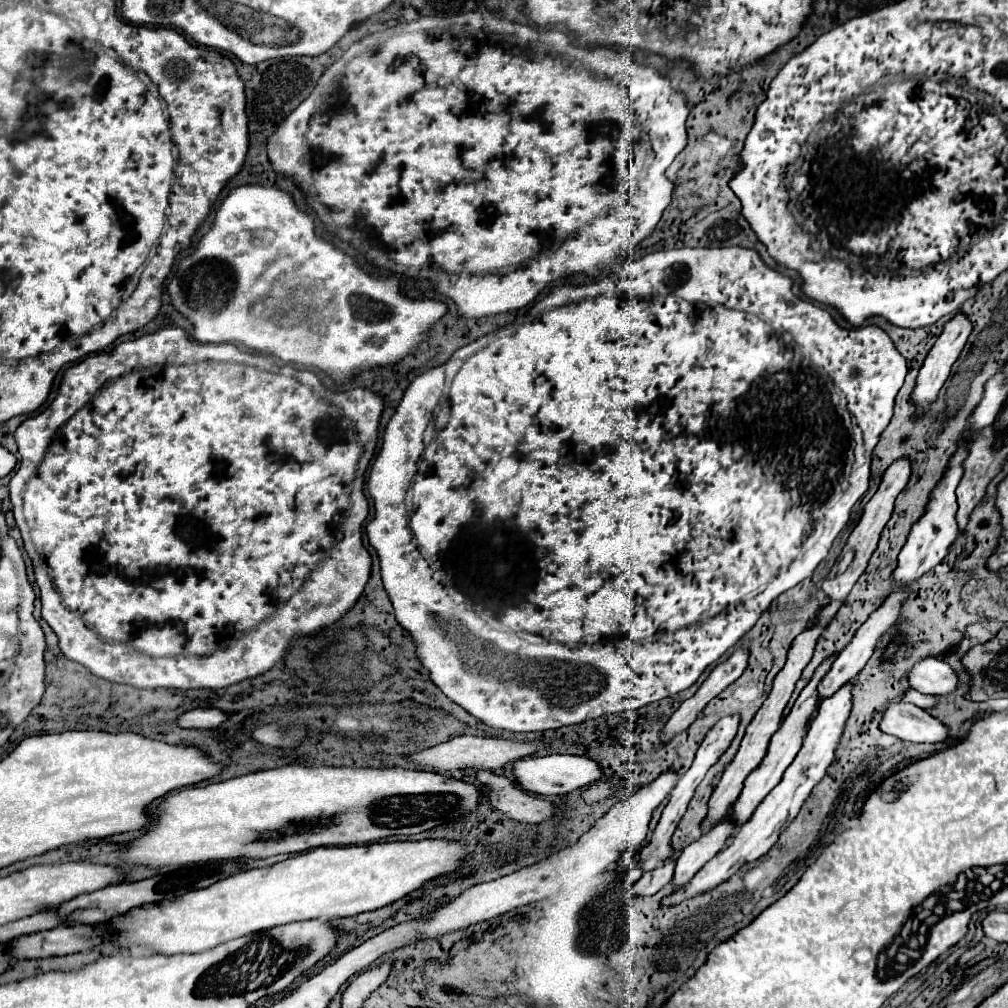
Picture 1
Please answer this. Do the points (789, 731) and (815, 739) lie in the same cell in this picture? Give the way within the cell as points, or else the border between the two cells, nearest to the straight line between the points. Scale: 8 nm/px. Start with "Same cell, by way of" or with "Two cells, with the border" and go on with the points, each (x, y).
Two cells, with the border (793, 761), (803, 744), (810, 720), (814, 717), (815, 711), (817, 711)

